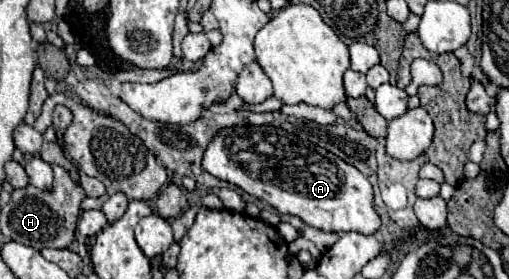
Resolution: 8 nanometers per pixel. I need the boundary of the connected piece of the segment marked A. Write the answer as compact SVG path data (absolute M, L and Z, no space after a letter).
M235 125L219 129L203 153L201 167L213 177L267 201L279 213L297 215L307 225L323 231L361 231L369 235L381 225L373 209L373 187L361 171L327 149L301 141L279 127Z

